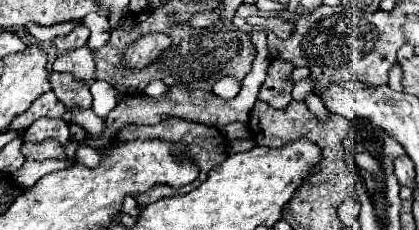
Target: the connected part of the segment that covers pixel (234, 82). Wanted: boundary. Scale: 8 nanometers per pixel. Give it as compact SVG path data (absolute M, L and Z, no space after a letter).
M225 75L225 77L221 77L215 85L213 85L213 93L217 95L217 97L221 97L221 99L233 99L237 93L239 93L239 89L241 89L241 83L239 83L239 79L237 77L233 77L233 75Z

